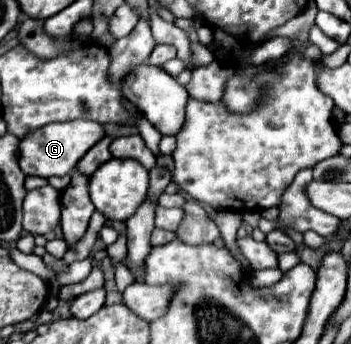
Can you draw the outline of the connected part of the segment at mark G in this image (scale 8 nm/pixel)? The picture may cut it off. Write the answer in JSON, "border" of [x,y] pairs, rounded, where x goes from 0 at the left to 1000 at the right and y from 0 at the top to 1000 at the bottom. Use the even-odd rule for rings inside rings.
{"border":[[[219,346],[191,358],[145,358],[128,363],[60,404],[54,422],[54,480],[71,497],[71,509],[111,509],[111,515],[151,515],[151,509],[191,509],[214,491],[219,468],[288,404],[299,398],[293,363],[254,352],[254,346]]]}

